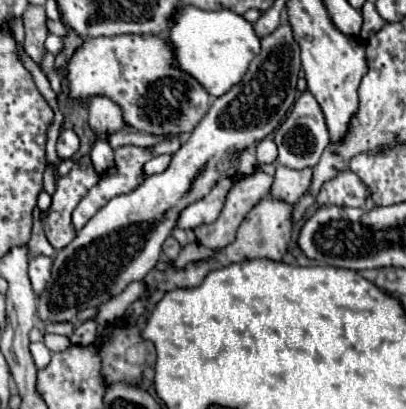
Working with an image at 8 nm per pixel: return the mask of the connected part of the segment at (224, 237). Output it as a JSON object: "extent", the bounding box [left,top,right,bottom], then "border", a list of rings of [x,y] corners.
{"extent":[194,171,274,249],"border":[[[254,171],[248,177],[240,177],[234,187],[226,195],[224,209],[220,217],[210,225],[200,225],[194,229],[198,243],[210,249],[222,249],[236,239],[236,231],[248,211],[268,195],[274,177],[266,175],[264,171]]]}

